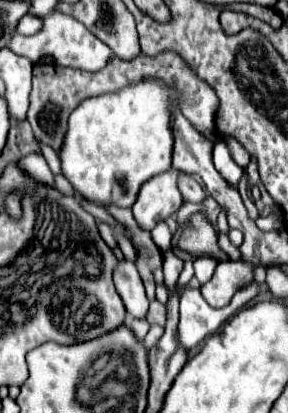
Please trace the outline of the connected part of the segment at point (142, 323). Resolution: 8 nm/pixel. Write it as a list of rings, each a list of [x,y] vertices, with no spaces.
[[[126,318],[126,324],[130,324],[130,328],[134,330],[134,336],[138,338],[138,340],[142,340],[144,336],[146,336],[146,332],[148,332],[148,328],[150,328],[150,324],[146,322],[146,320],[136,320],[136,318]]]

